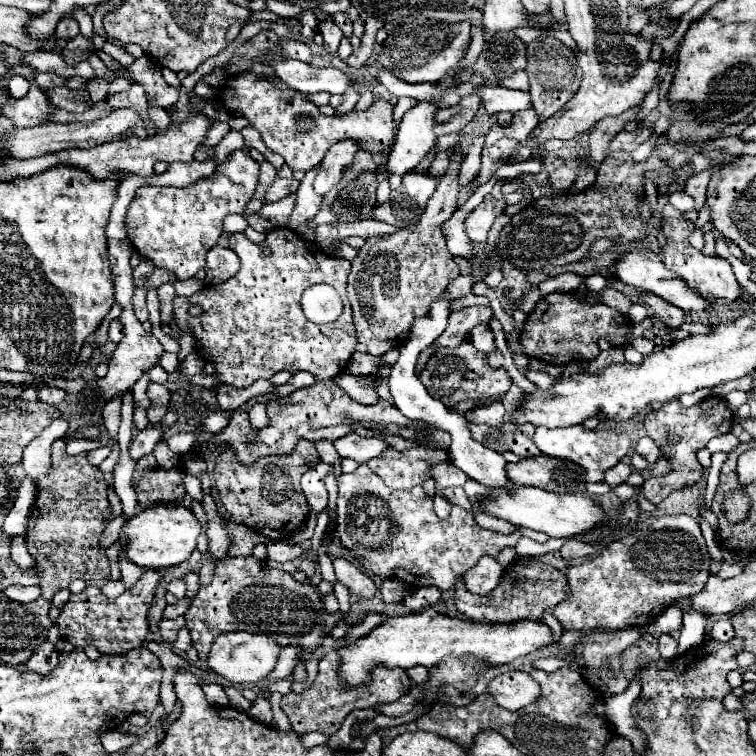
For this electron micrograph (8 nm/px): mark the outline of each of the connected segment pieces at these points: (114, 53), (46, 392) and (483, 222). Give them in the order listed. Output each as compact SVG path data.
M105 42L101 50L124 66L131 66L136 60L136 58L129 54L124 48L109 42Z
M47 385L47 387L39 389L37 393L39 393L39 399L41 399L43 403L47 403L47 405L57 405L57 403L61 403L61 401L65 399L65 395L67 395L63 389L53 387L53 385Z
M495 199L493 203L481 203L479 207L475 207L471 213L467 213L463 227L465 233L471 241L477 241L481 245L485 245L487 239L487 231L493 225L493 219L505 209L505 201L503 199Z

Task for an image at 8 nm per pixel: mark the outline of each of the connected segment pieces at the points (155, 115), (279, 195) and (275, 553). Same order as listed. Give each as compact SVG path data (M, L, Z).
M148 101L148 112L151 121L161 132L165 132L171 125L171 119L167 113L165 113L166 111L164 111L163 108L153 106L151 101Z
M277 177L277 179L273 181L273 185L267 189L267 193L265 193L265 197L263 197L263 205L281 201L283 197L287 197L289 193L293 193L293 191L297 191L297 189L299 189L299 181Z
M267 541L267 559L269 561L291 561L303 553L303 547L299 545L289 545L287 541Z

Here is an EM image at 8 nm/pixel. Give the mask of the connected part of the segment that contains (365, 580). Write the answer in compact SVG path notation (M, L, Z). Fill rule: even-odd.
M335 557L333 567L335 567L337 581L343 583L351 593L355 593L359 597L367 597L367 599L371 599L377 593L375 581L363 569L353 565L345 557Z

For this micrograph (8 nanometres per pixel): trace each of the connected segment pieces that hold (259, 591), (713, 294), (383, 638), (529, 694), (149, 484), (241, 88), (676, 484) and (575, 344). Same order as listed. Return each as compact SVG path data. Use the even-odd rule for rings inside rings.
M253 557L221 559L209 585L203 585L185 613L187 629L193 637L193 647L199 659L207 659L213 635L219 631L249 631L277 637L279 645L299 645L303 651L311 651L323 643L325 633L341 621L341 613L329 615L321 601L317 587L295 581L287 571L271 569L267 563Z
M667 203L663 207L663 211L661 211L661 227L663 227L663 235L667 239L665 245L661 247L663 263L665 263L667 269L675 271L687 283L689 289L699 293L707 303L717 303L717 305L721 305L721 303L729 305L741 295L731 263L727 259L723 259L723 257L711 257L711 255L705 255L703 251L695 249L689 243L689 235L695 229L693 221L685 219L683 213L679 209L675 209L671 203Z
M423 609L417 613L389 617L369 635L339 649L341 655L339 675L345 679L347 685L355 687L369 681L369 673L375 665L401 667L401 669L409 669L413 665L425 665L427 669L431 669L447 655L459 655L459 657L475 655L479 659L487 659L489 665L503 665L521 655L529 655L543 647L549 647L553 643L555 639L551 635L551 629L543 621L519 619L513 623L477 623L443 615L437 613L435 609Z
M507 671L489 681L487 693L495 697L497 705L509 711L517 711L531 701L535 701L541 693L539 685L523 671Z
M153 469L143 475L135 487L139 507L151 507L155 503L175 503L185 493L183 487L183 471L163 471Z
M281 45L267 51L263 61L255 61L251 71L231 77L231 97L243 97L243 111L239 111L239 117L247 119L251 127L255 127L261 133L261 139L267 145L267 149L279 153L293 171L307 173L315 169L321 163L323 155L329 151L329 147L343 139L353 139L363 151L371 155L381 155L385 147L393 145L397 127L393 121L391 101L379 97L371 103L367 111L349 111L345 115L323 115L319 107L307 99L307 93L289 87L283 79L275 75L271 59L287 59L281 51ZM295 113L311 113L313 117L319 117L319 129L311 133L299 133L295 129Z
M707 397L705 401L685 409L681 407L677 401L661 405L657 411L651 409L645 417L645 429L647 435L657 443L657 447L663 451L663 455L667 455L671 459L671 475L665 477L655 477L655 479L647 479L641 487L641 495L651 501L653 505L659 505L673 489L681 489L683 485L695 483L701 475L695 451L705 447L709 443L709 439L717 437L717 435L725 435L731 431L733 425L733 415L727 409L725 401L719 397Z
M555 291L539 299L535 311L527 317L527 323L521 331L519 343L525 355L537 357L549 365L569 365L571 361L589 361L595 359L601 349L597 341L603 337L613 347L621 347L627 341L631 321L617 315L615 309L607 307L601 301L589 303L577 293Z

